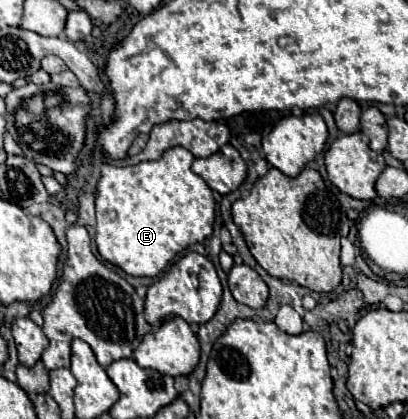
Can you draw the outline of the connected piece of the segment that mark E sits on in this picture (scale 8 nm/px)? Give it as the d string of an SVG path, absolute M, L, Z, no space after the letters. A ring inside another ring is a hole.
M171 147L157 161L143 161L137 165L101 165L101 179L97 185L95 211L97 211L97 233L95 243L99 255L121 267L133 277L157 277L163 273L173 257L185 247L203 243L213 233L215 221L215 199L209 185L191 171L193 155L185 147Z

